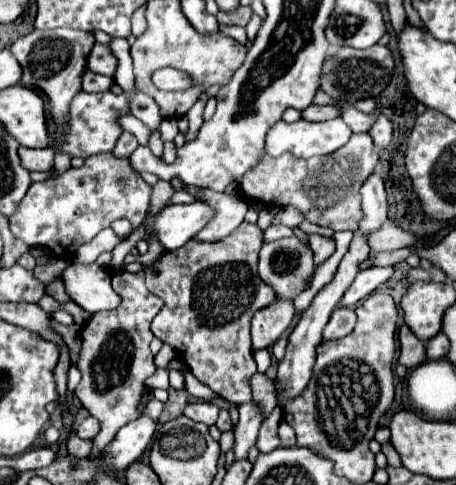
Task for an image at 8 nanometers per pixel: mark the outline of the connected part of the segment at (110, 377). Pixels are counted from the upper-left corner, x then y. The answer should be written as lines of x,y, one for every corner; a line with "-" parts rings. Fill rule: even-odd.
121,270
113,274
111,284
117,294
121,294
123,302
113,312
99,312
93,314
81,328
81,354
77,368
83,374
75,396
87,408
91,416
95,416
101,424
99,434
93,438
93,452
91,456
101,456
105,444
113,440
119,428
139,416
137,402
143,394
143,382
149,378
157,366
155,358
149,350
149,342
153,340
151,320
163,308
163,300
151,294
145,286
145,272
131,274

